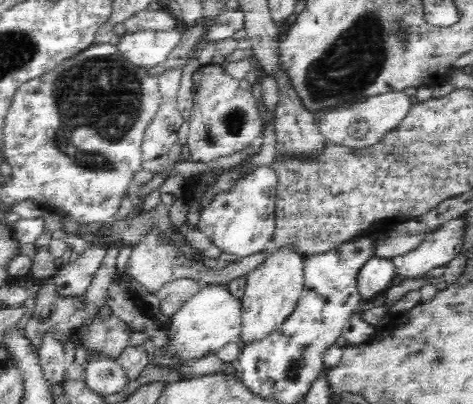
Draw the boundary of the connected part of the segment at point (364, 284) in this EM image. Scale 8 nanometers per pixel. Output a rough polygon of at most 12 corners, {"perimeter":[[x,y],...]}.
{"perimeter":[[370,257],[356,281],[364,300],[385,293],[394,263]]}

